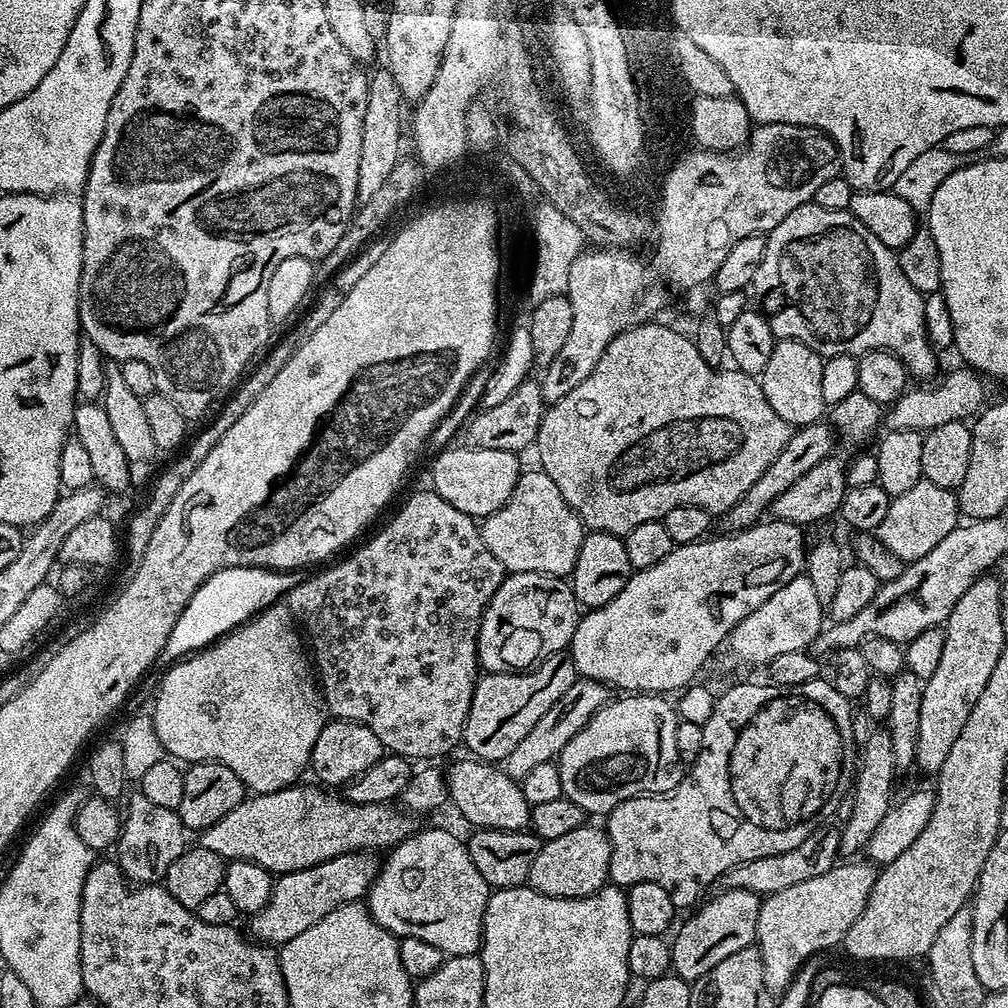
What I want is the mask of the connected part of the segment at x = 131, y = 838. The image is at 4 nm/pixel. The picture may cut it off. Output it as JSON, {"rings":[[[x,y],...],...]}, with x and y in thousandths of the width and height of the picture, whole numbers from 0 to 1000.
{"rings":[[[132,788],[127,794],[127,806],[125,802],[121,810],[119,831],[113,838],[114,856],[118,857],[132,878],[160,876],[173,851],[184,843],[183,828],[185,822],[176,803],[156,800],[149,796],[149,792]]]}

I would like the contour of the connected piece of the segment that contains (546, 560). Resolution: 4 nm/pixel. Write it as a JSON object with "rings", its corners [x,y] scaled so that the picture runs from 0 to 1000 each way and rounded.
{"rings":[[[539,466],[517,467],[508,492],[490,510],[479,513],[476,520],[482,546],[498,558],[505,568],[533,567],[543,571],[566,572],[573,546],[579,541],[581,525],[575,511],[558,494]]]}

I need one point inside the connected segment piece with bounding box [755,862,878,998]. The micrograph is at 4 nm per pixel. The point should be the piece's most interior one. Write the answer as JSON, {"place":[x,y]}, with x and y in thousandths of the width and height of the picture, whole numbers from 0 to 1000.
{"place":[788,918]}

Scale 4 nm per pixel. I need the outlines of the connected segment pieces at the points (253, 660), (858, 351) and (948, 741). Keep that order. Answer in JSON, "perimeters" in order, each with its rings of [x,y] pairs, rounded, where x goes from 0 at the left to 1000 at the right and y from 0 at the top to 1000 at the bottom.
{"perimeters":[[[[269,601],[263,603],[257,610],[246,615],[241,621],[227,627],[209,641],[195,646],[178,657],[172,658],[167,665],[168,667],[163,671],[163,676],[159,679],[159,684],[155,687],[155,699],[149,703],[149,709],[153,724],[161,736],[164,747],[168,751],[174,752],[179,756],[184,756],[183,754],[187,754],[186,756],[213,756],[224,760],[228,764],[232,764],[232,768],[236,768],[236,772],[242,777],[243,783],[249,784],[254,788],[274,786],[287,779],[293,779],[299,773],[297,772],[298,765],[301,762],[303,765],[307,761],[310,745],[312,744],[312,736],[315,736],[315,728],[321,723],[323,702],[319,697],[319,690],[315,686],[314,676],[308,666],[307,656],[304,654],[304,643],[300,638],[299,628],[296,626],[295,620],[290,614],[290,609],[285,602]]],[[[805,200],[792,204],[792,208],[784,208],[784,212],[780,212],[780,216],[776,216],[776,220],[772,220],[772,224],[768,224],[768,228],[761,231],[760,252],[756,256],[756,264],[752,268],[752,272],[748,272],[744,290],[754,297],[753,305],[762,314],[764,327],[771,335],[796,339],[800,343],[804,343],[804,347],[811,349],[814,355],[831,351],[852,355],[861,349],[885,349],[901,364],[902,374],[909,376],[910,373],[913,376],[910,378],[917,379],[920,378],[917,377],[920,373],[928,374],[930,372],[928,369],[931,349],[921,337],[919,315],[916,313],[918,295],[911,288],[907,288],[907,284],[903,284],[903,280],[899,277],[899,272],[895,272],[895,264],[890,251],[884,246],[875,244],[875,240],[871,240],[871,236],[867,236],[867,232],[863,232],[863,228],[859,228],[859,224],[855,224],[855,220],[851,220],[851,216],[847,216],[842,209],[815,208],[815,204]]],[[[977,569],[969,573],[966,581],[950,593],[950,601],[942,605],[936,620],[938,641],[935,641],[931,665],[918,677],[912,709],[907,758],[917,766],[932,767],[935,756],[938,756],[938,748],[942,748],[942,740],[946,740],[950,728],[954,728],[954,720],[958,720],[958,712],[962,712],[964,698],[974,692],[974,685],[978,685],[978,677],[982,677],[990,649],[998,642],[992,604],[993,576],[986,572]]]]}

